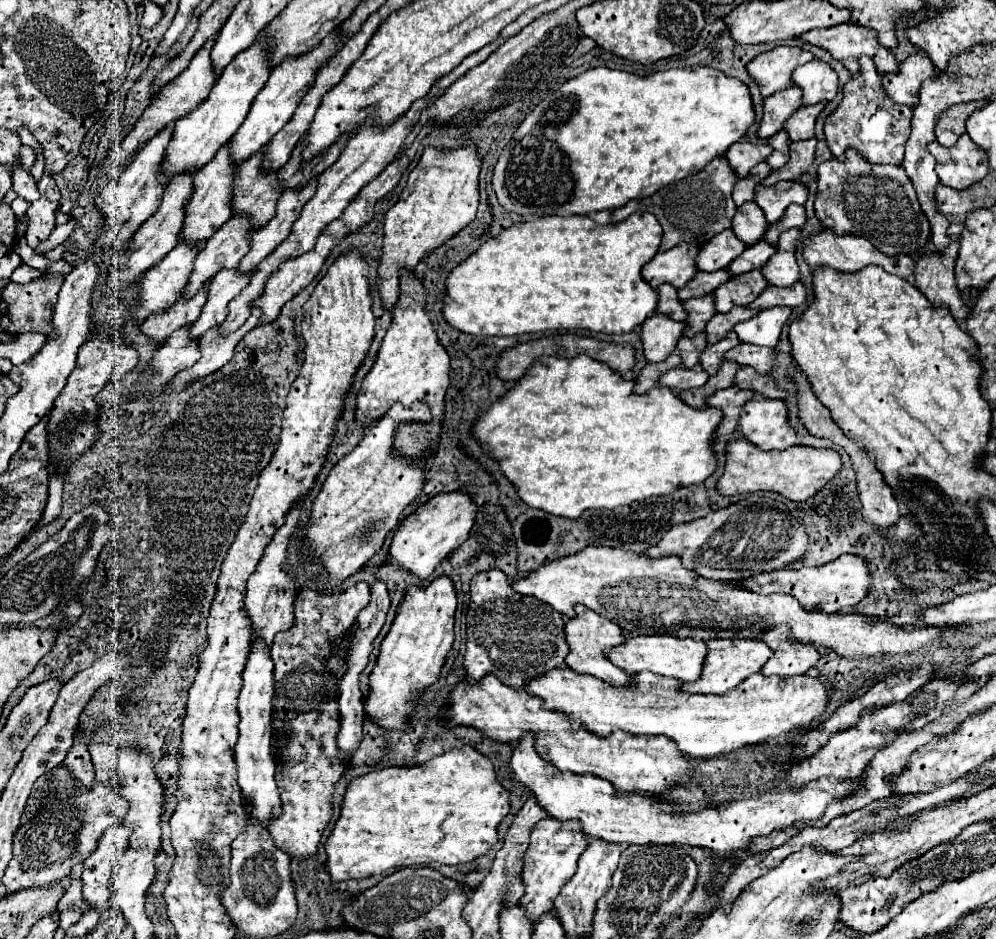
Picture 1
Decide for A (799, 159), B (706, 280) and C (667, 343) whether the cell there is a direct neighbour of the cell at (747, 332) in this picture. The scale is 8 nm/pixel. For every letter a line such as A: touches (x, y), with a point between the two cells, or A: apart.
A: apart
B: apart
C: apart

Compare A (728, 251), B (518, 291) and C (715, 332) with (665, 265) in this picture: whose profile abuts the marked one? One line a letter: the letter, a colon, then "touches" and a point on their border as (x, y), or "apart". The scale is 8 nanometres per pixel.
A: touches (695, 258)
B: touches (643, 278)
C: apart

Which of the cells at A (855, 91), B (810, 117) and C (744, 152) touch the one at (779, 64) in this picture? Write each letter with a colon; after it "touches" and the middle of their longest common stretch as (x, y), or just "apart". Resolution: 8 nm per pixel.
A: apart
B: apart
C: apart

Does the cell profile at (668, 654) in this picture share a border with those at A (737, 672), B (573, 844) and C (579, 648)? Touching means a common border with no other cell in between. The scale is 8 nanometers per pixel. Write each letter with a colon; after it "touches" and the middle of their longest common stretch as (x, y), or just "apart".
A: touches (701, 668)
B: apart
C: touches (612, 661)

